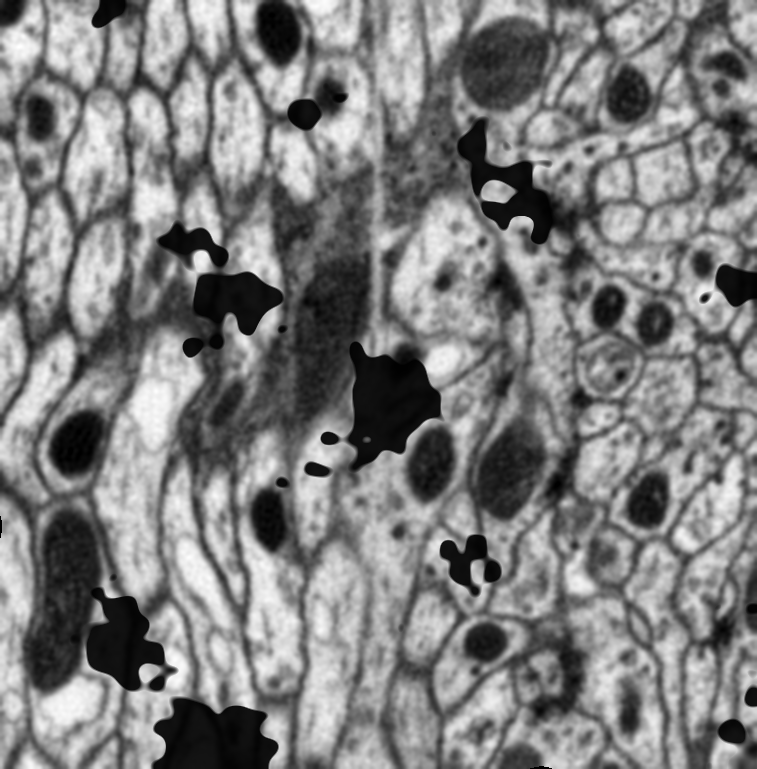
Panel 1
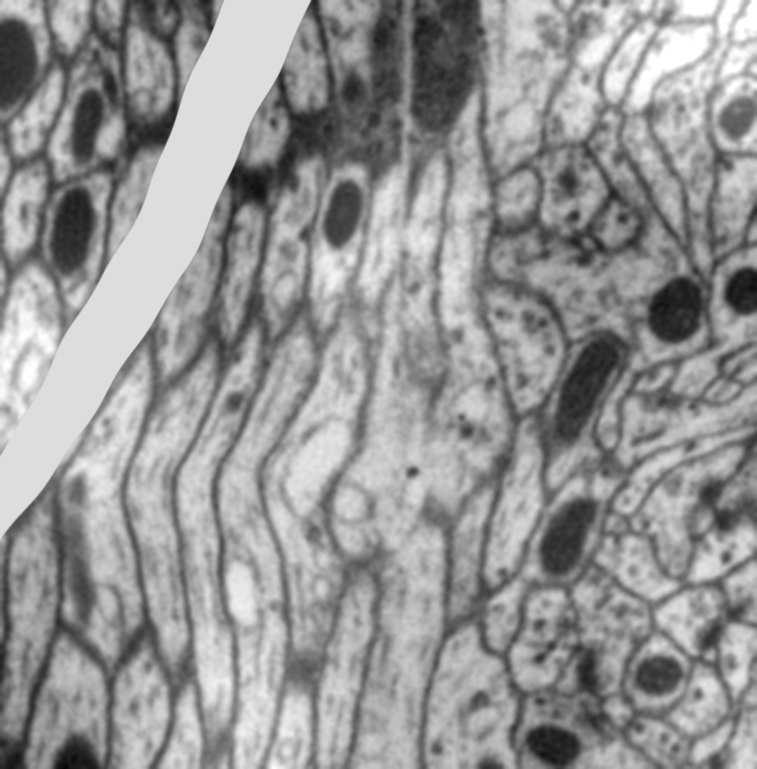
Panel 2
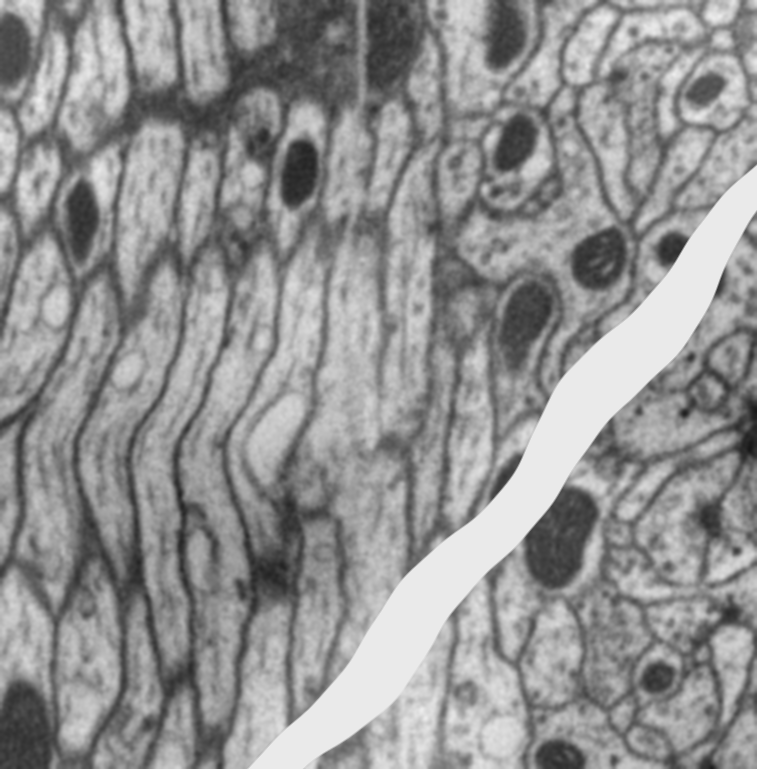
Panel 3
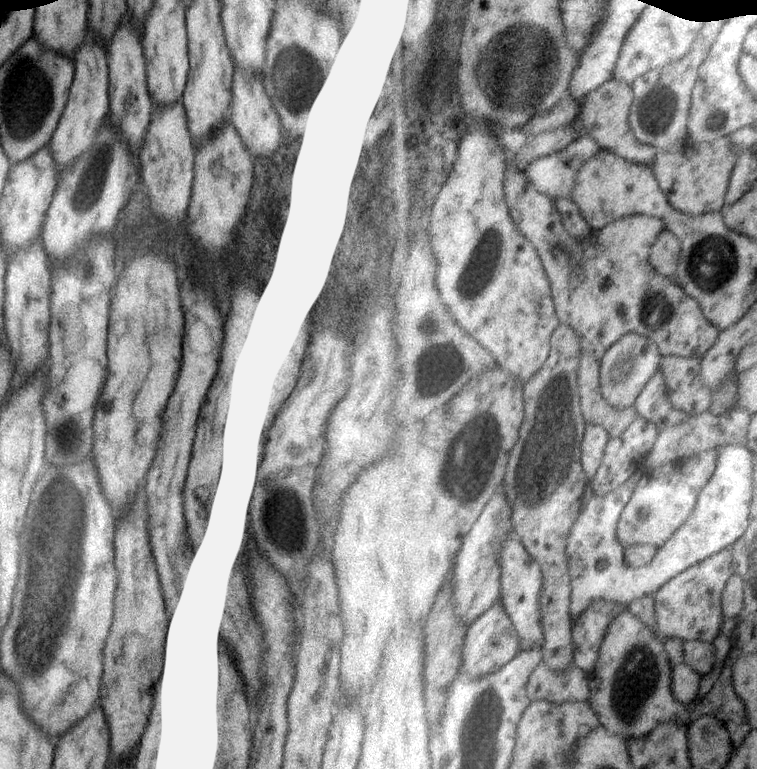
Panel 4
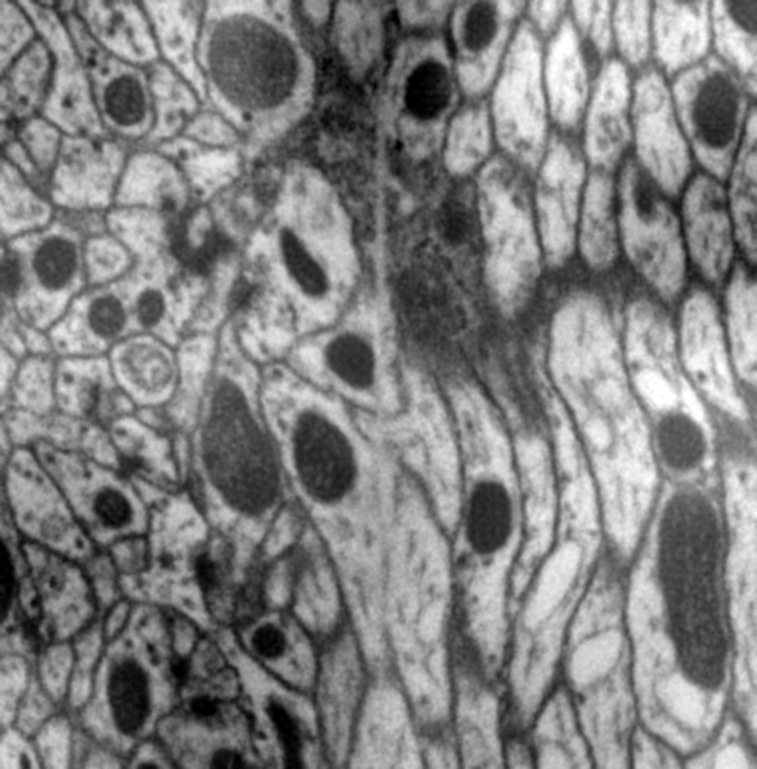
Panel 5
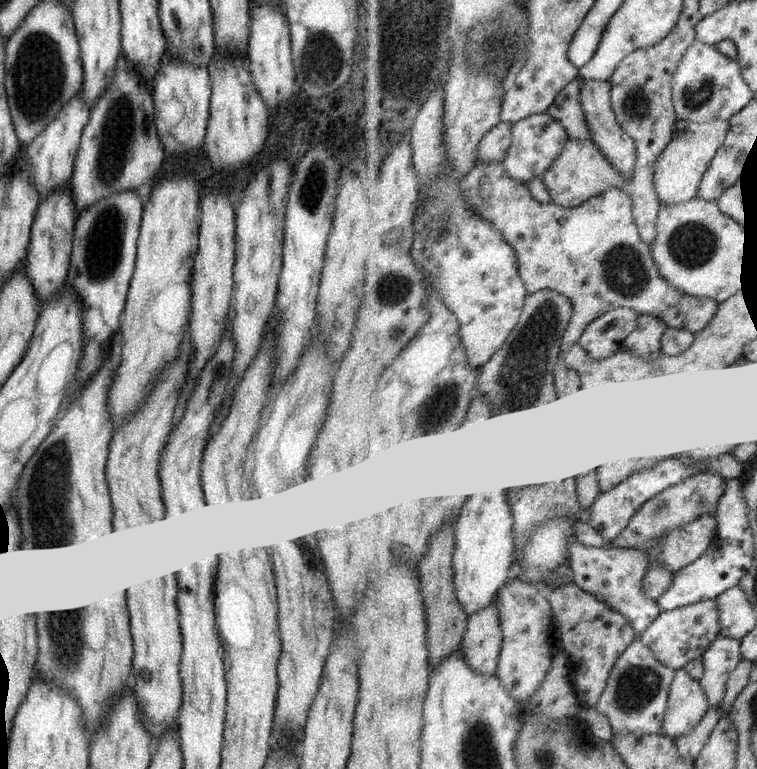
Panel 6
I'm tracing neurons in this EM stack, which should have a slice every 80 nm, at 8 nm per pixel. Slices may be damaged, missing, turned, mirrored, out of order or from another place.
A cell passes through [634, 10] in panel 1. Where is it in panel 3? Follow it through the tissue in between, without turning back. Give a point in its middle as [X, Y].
[683, 25]

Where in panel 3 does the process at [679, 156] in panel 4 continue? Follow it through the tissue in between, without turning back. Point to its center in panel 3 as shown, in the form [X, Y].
[684, 156]

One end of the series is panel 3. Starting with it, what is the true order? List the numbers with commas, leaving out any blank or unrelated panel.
3, 2, 6, 4, 5, 1

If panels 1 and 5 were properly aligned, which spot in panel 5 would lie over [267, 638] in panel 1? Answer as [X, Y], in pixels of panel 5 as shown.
[489, 638]

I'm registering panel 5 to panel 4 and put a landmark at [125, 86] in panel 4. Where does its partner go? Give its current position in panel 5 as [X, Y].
[612, 90]

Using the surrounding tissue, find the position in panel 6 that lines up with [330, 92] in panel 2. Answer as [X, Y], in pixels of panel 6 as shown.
[294, 61]

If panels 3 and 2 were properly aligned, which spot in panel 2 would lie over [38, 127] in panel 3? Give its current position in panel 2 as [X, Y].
[32, 130]

